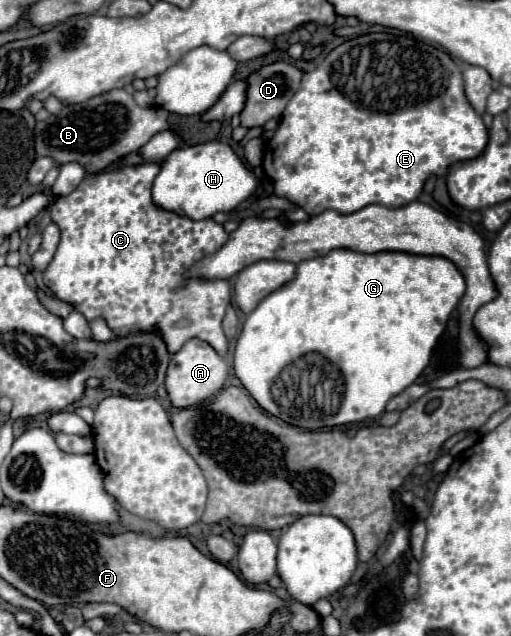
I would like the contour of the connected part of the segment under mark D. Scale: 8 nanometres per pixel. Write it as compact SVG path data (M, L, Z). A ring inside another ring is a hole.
M273 62L273 64L263 66L261 70L249 74L247 76L247 100L245 100L245 108L239 116L241 126L245 126L245 128L263 126L267 120L281 116L283 108L287 106L291 96L297 92L301 76L303 76L303 72L289 62Z

